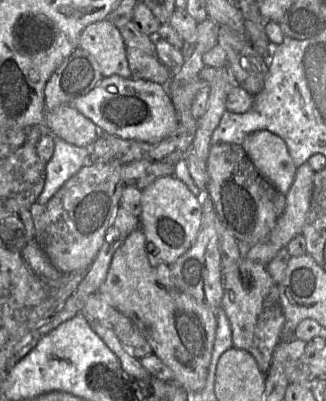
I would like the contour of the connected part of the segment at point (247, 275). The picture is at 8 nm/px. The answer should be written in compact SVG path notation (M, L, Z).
M241 259L235 266L222 269L223 295L221 308L231 329L232 348L248 352L256 361L261 373L267 374L272 353L281 341L286 319L281 309L278 284L266 271L266 265L249 259Z

